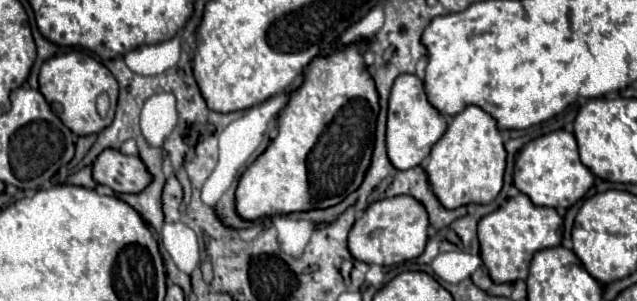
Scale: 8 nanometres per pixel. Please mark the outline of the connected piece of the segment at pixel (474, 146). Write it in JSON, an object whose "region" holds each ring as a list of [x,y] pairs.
{"region":[[[466,107],[462,113],[450,119],[446,133],[432,147],[428,157],[428,183],[432,193],[446,209],[478,203],[488,205],[502,189],[502,175],[506,167],[506,151],[496,121],[480,107]]]}

